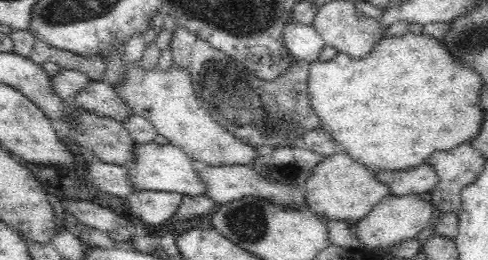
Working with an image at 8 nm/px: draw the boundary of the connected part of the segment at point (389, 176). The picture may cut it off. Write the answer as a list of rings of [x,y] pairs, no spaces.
[[[423,163],[401,171],[375,170],[376,181],[389,187],[390,195],[403,197],[409,194],[431,192],[437,186],[438,178],[433,167]]]

